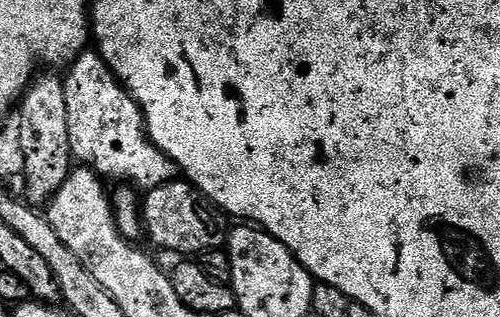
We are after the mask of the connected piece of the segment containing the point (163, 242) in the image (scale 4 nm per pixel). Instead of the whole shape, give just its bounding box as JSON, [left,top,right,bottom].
[140,180,231,256]

